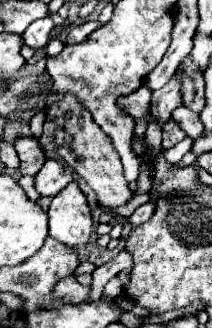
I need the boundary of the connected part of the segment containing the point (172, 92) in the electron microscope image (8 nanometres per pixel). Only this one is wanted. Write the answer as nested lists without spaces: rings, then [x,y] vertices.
[[[172,78],[166,86],[152,92],[152,118],[164,126],[164,122],[170,120],[170,114],[176,106],[182,106],[180,102],[180,78]]]

